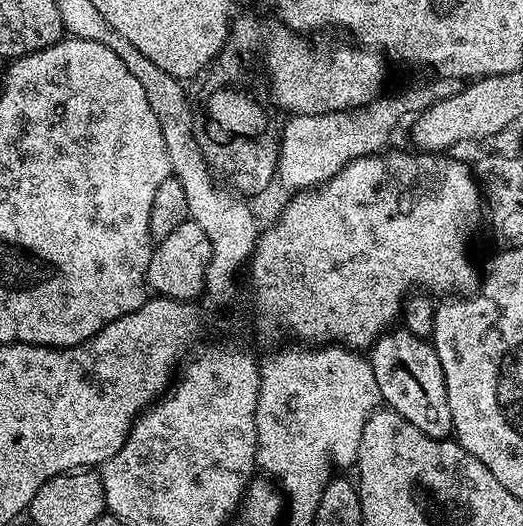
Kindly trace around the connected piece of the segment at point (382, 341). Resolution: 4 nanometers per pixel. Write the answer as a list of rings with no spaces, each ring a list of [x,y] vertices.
[[[390,328],[373,343],[368,355],[375,372],[375,384],[379,384],[381,401],[403,420],[415,424],[419,432],[432,438],[449,438],[453,434],[451,404],[447,404],[447,384],[443,376],[443,364],[435,352],[432,341],[416,338],[409,330]]]

